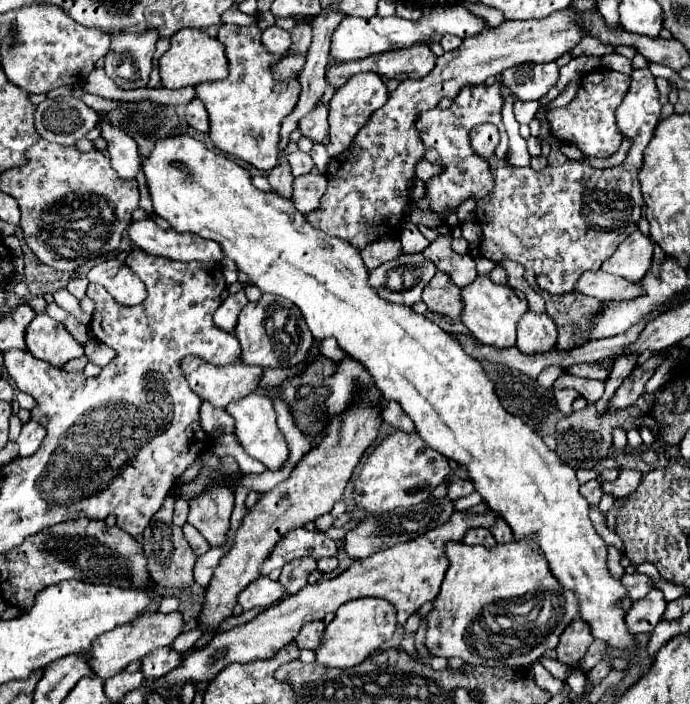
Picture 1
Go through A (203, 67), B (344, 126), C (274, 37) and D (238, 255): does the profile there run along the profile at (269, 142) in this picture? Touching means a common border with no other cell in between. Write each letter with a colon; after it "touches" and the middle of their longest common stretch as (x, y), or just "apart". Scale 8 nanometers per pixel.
A: touches (227, 64)
B: apart
C: touches (266, 48)
D: touches (221, 151)

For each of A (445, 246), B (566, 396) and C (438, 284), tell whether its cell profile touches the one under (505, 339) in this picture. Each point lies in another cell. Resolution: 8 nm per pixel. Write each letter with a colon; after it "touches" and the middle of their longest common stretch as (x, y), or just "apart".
A: touches (470, 282)
B: apart
C: touches (461, 302)

